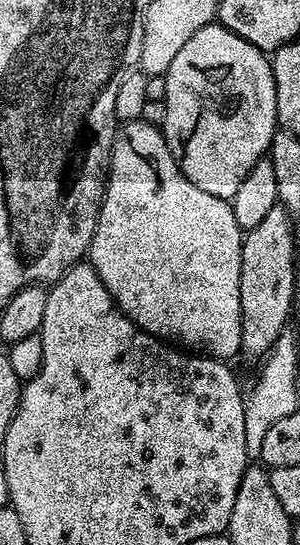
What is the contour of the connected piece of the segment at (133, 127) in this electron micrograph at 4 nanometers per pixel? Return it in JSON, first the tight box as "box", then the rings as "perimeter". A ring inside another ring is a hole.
{"box":[88,121,244,361],"perimeter":[[[126,121],[119,126],[118,130],[114,132],[114,148],[112,149],[112,157],[110,158],[110,173],[106,181],[106,195],[102,198],[102,208],[98,214],[96,221],[96,229],[94,236],[90,242],[90,250],[88,252],[88,262],[90,266],[96,269],[96,273],[100,277],[100,281],[108,289],[108,293],[113,297],[114,304],[128,316],[137,327],[147,331],[149,335],[156,335],[163,341],[173,341],[175,344],[181,345],[186,349],[193,349],[195,352],[209,355],[212,359],[220,359],[223,361],[233,360],[234,354],[239,354],[242,348],[242,310],[240,309],[240,253],[242,252],[242,240],[244,232],[240,225],[236,225],[236,217],[232,217],[232,209],[227,200],[220,197],[212,197],[212,193],[204,193],[204,189],[198,188],[197,185],[192,185],[192,181],[188,181],[188,177],[184,177],[184,173],[178,167],[178,162],[170,156],[170,150],[166,144],[166,138],[162,136],[161,130],[157,126],[154,127],[147,121]]]}

